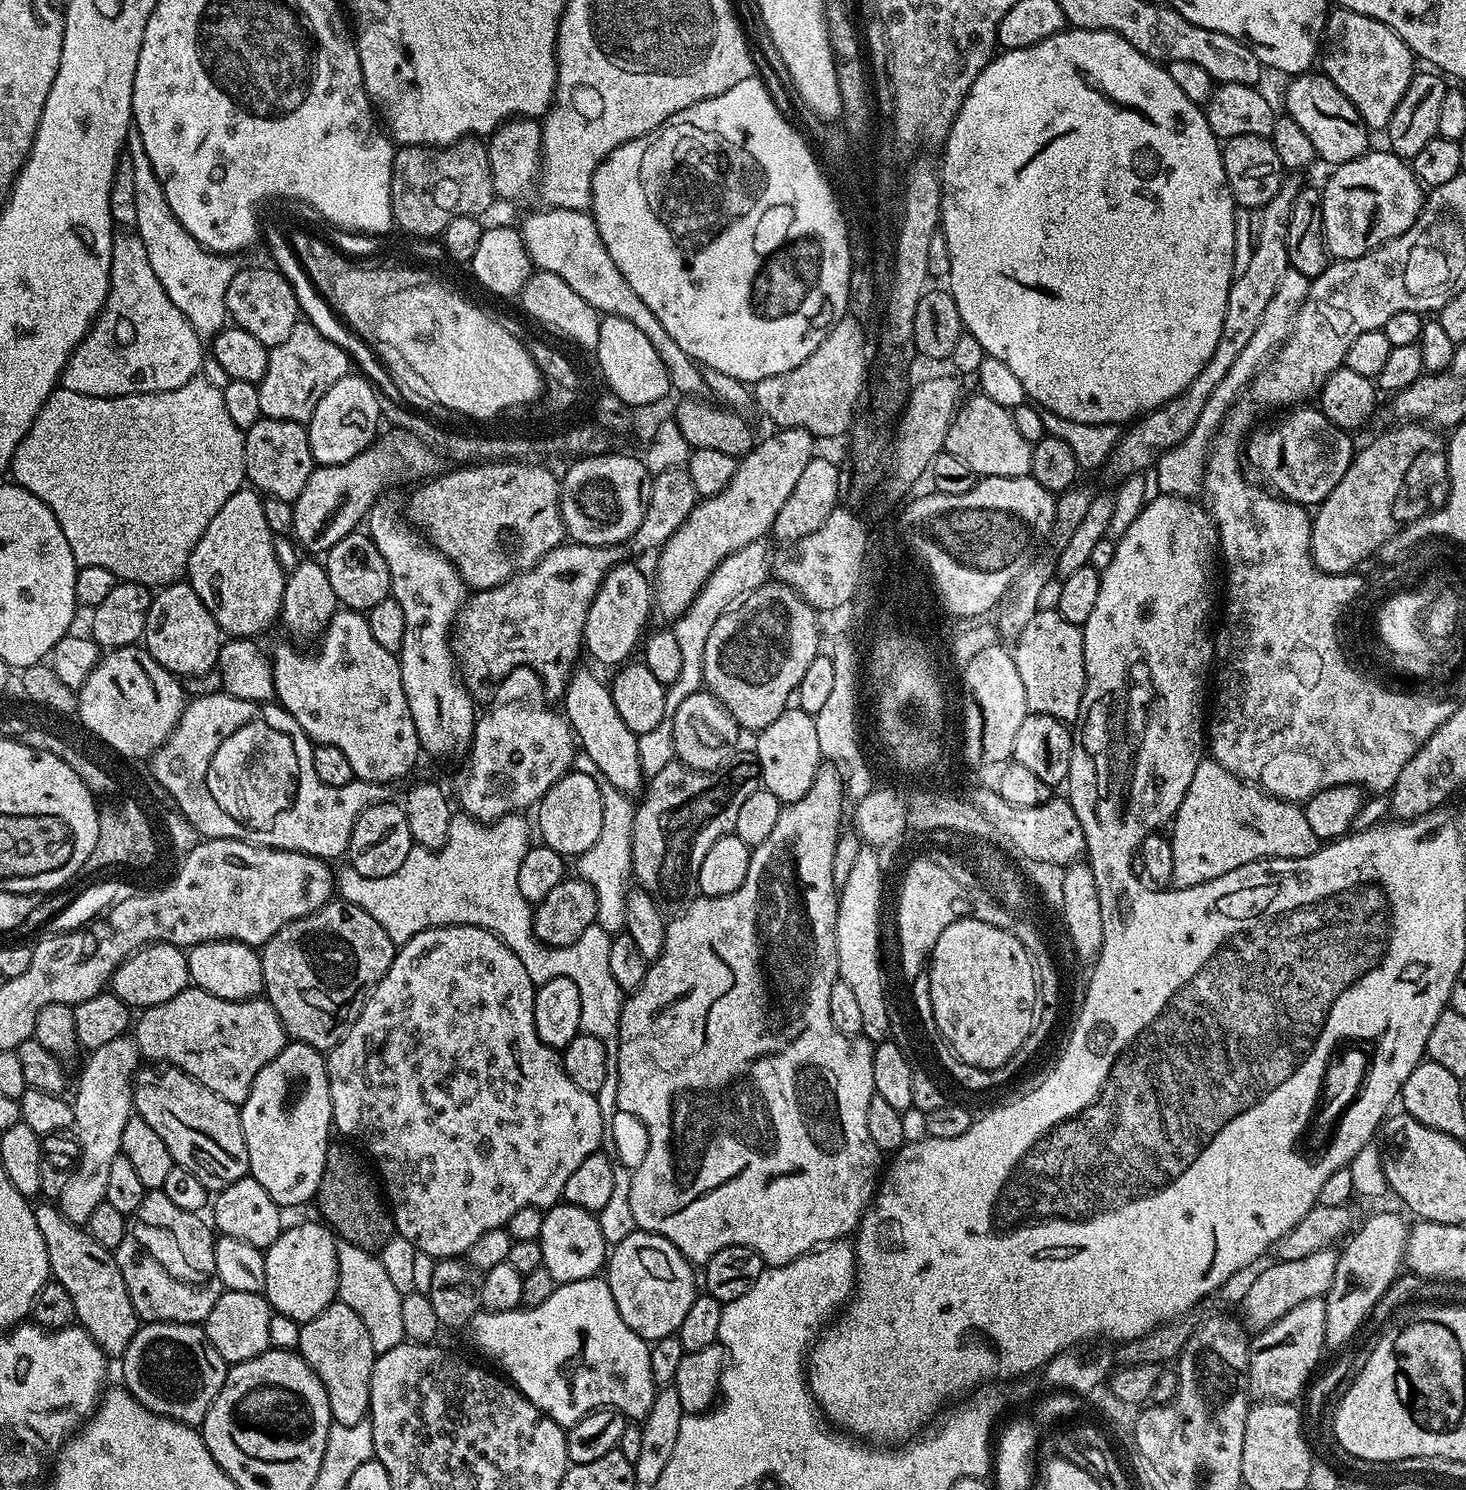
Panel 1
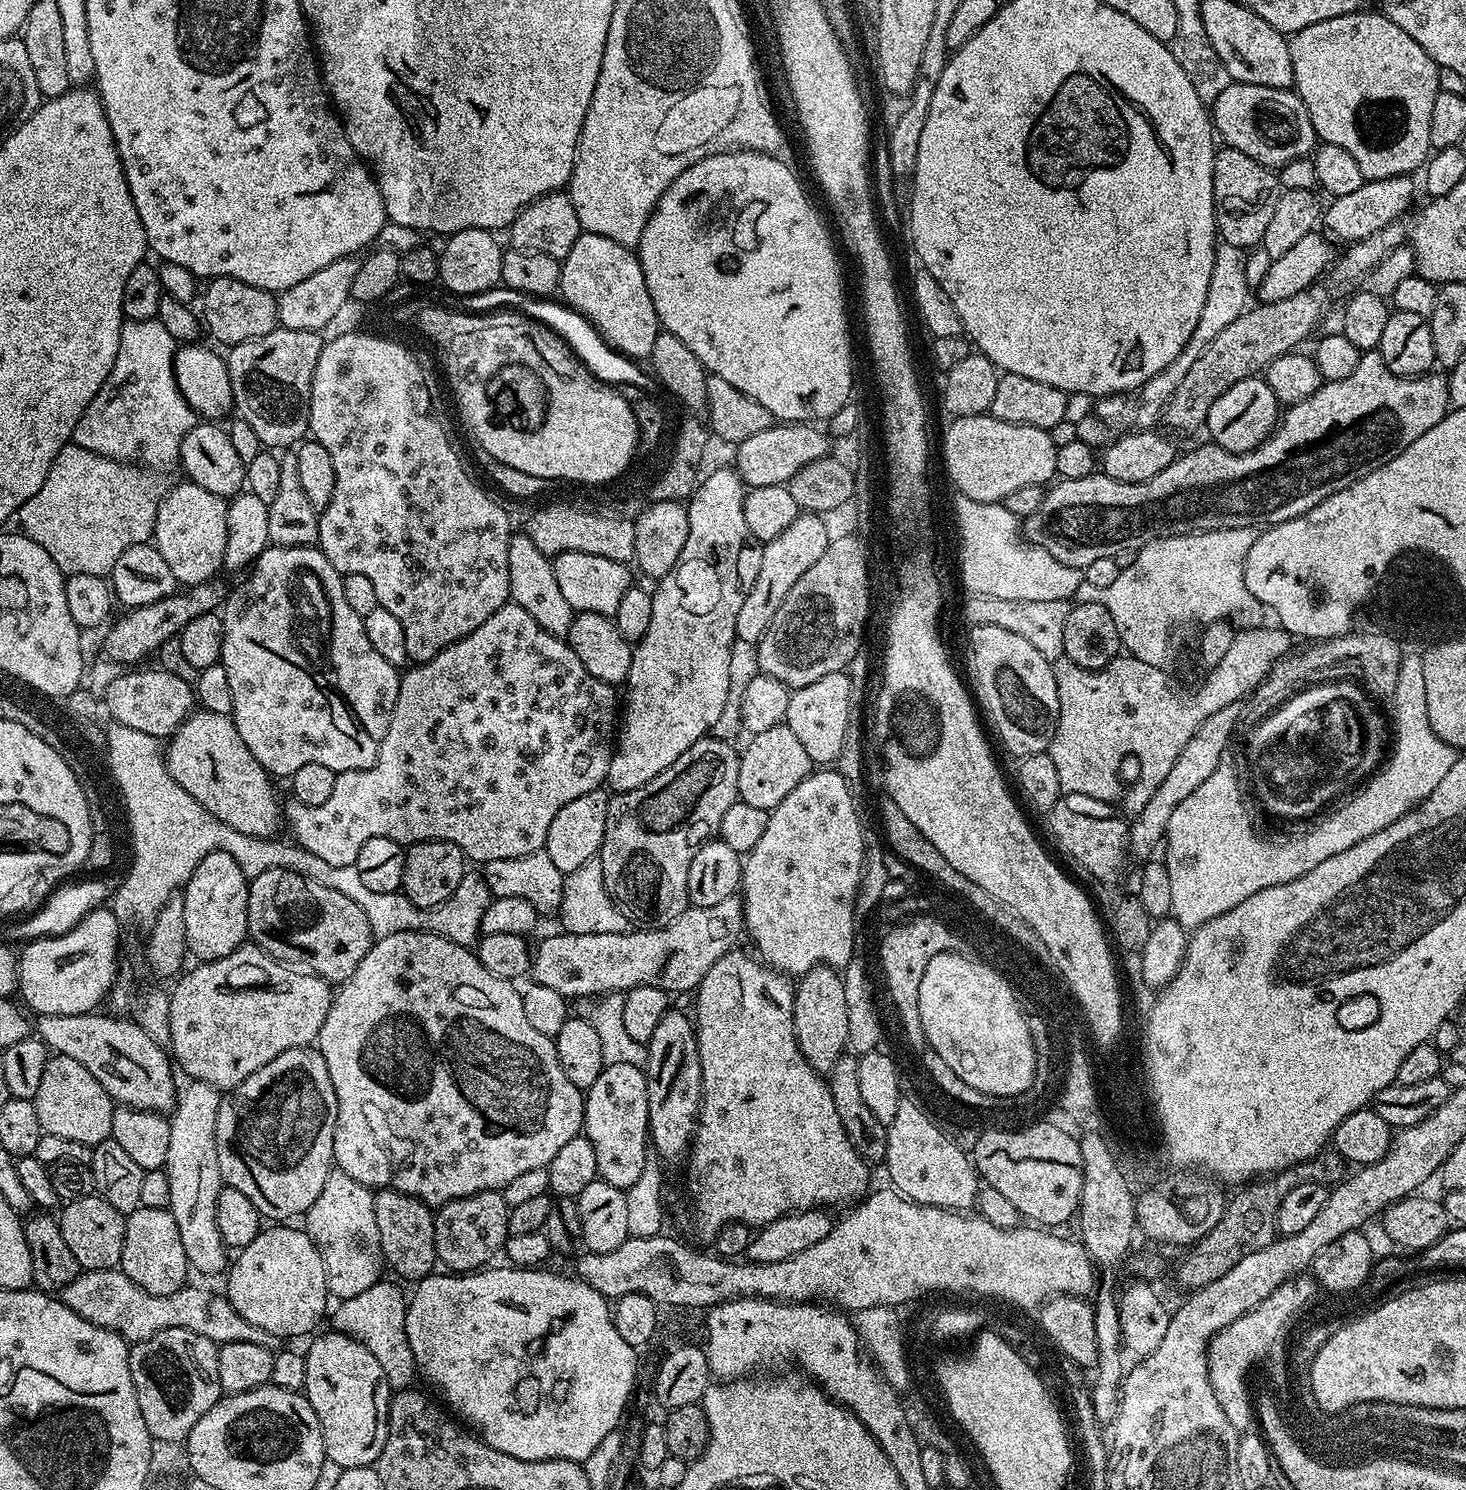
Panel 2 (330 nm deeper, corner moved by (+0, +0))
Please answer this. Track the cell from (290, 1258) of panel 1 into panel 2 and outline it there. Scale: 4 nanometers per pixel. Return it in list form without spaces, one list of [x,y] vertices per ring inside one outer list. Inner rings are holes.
[[[268,1227],[256,1235],[250,1246],[235,1253],[236,1261],[231,1261],[226,1272],[226,1295],[246,1322],[283,1338],[304,1336],[330,1308],[322,1254],[303,1227]]]

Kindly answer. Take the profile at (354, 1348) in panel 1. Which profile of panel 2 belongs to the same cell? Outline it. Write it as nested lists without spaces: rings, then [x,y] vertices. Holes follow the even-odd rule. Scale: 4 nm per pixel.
[[[327,1330],[312,1345],[309,1346],[308,1352],[303,1353],[304,1361],[306,1362],[306,1382],[302,1389],[304,1397],[310,1402],[310,1406],[314,1410],[314,1414],[318,1418],[318,1426],[322,1430],[322,1438],[324,1439],[324,1455],[329,1460],[338,1462],[341,1470],[345,1468],[366,1468],[375,1465],[376,1459],[382,1454],[382,1446],[388,1437],[388,1401],[390,1399],[390,1389],[386,1376],[383,1373],[382,1367],[378,1366],[378,1361],[374,1358],[374,1354],[354,1336],[350,1336],[344,1332],[335,1330]]]

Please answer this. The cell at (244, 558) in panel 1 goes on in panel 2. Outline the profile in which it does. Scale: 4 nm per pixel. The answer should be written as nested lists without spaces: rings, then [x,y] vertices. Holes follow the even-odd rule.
[[[183,482],[176,489],[165,491],[164,499],[158,506],[156,525],[152,531],[154,546],[158,554],[162,554],[166,566],[174,573],[177,585],[191,586],[206,584],[213,579],[216,571],[221,571],[224,565],[227,542],[227,512],[229,501],[218,494],[210,494],[210,490],[202,490],[202,486],[191,482]]]

